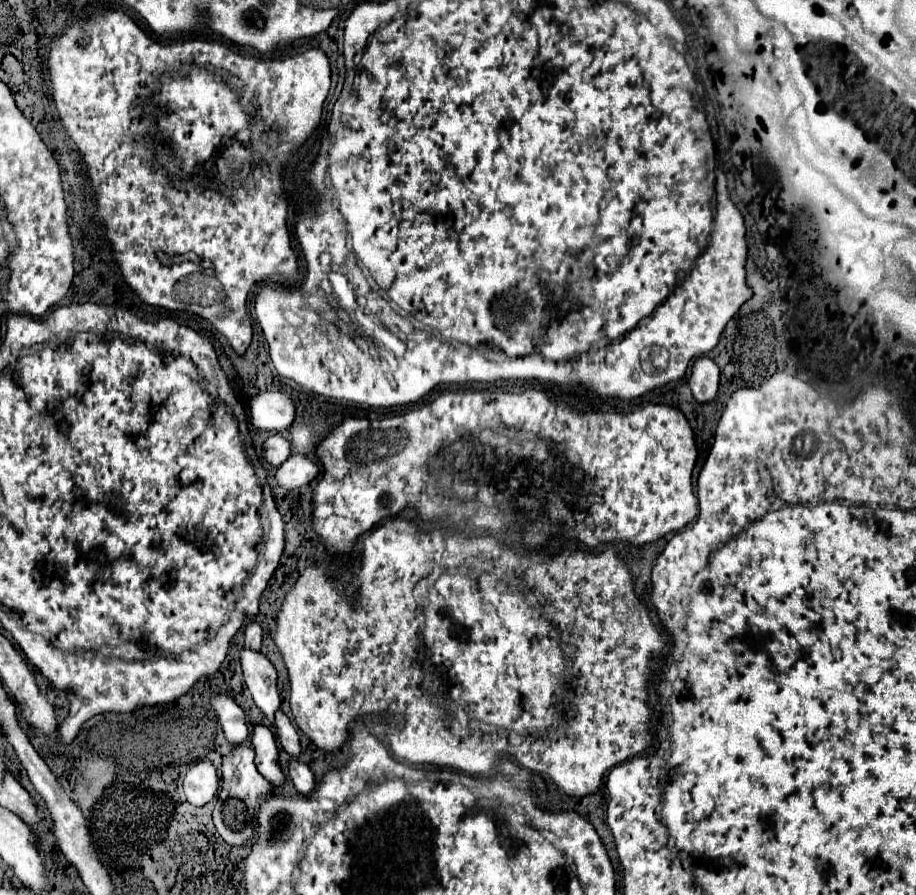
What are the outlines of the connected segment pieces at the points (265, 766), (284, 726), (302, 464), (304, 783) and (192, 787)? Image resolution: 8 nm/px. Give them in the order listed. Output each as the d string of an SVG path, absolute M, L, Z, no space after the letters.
M253 724L253 748L257 752L255 756L255 764L257 764L257 770L275 786L283 786L285 778L283 778L283 772L279 768L279 762L277 762L277 744L275 744L275 736L273 732L263 726L263 724Z
M281 710L275 712L275 728L277 728L277 736L279 736L281 746L283 746L293 758L299 756L299 752L301 752L299 732L295 730L295 726L291 724L291 720L289 720Z
M293 454L277 468L275 480L283 490L293 492L293 490L309 484L317 476L319 476L319 466L313 460L301 456L301 454Z
M291 760L289 762L289 778L291 778L291 782L295 784L295 788L301 792L301 794L309 794L311 790L313 790L313 786L315 786L315 776L313 776L313 772L311 772L311 768L305 764L305 762L301 762L301 760Z
M197 762L185 774L185 796L193 806L205 806L215 798L219 778L211 762Z

